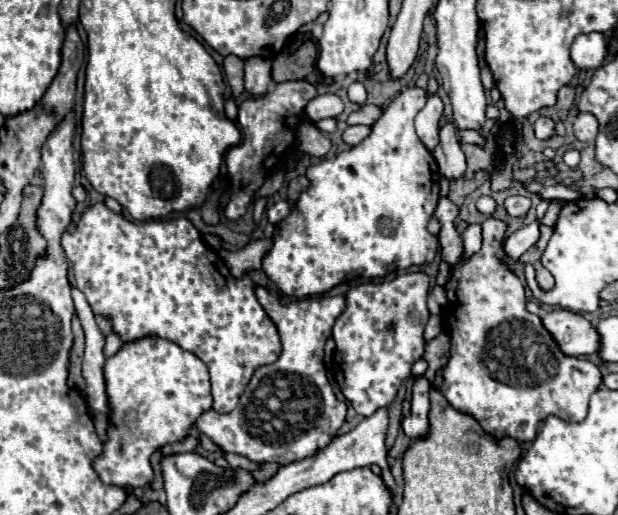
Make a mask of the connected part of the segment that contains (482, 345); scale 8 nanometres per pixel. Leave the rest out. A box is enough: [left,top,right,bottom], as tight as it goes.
[436,198,602,442]

